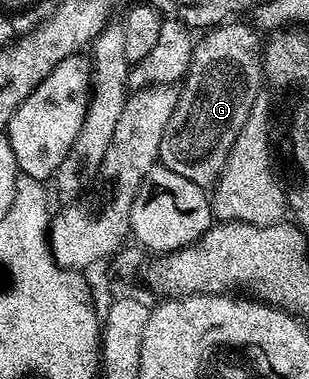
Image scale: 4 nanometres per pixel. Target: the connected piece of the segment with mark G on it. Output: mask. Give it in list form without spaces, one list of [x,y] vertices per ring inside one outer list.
[[[228,20],[219,26],[213,26],[201,38],[195,39],[192,64],[182,79],[180,99],[170,116],[170,124],[166,124],[166,132],[162,132],[159,165],[170,168],[170,172],[178,172],[178,176],[186,176],[194,184],[205,188],[211,187],[222,172],[228,159],[230,148],[242,132],[242,124],[250,116],[254,104],[261,97],[262,87],[262,42],[257,31],[244,20]]]

